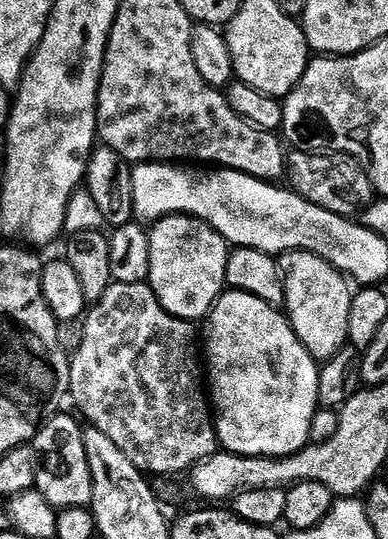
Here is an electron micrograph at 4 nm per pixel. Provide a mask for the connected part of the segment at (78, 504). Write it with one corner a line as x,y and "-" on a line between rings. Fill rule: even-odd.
66,411
55,413
42,424
32,442
32,448
38,454
34,488
56,511
84,509
92,502
92,471
88,467
88,454
84,452
84,429
78,426
79,418
74,417
69,417

